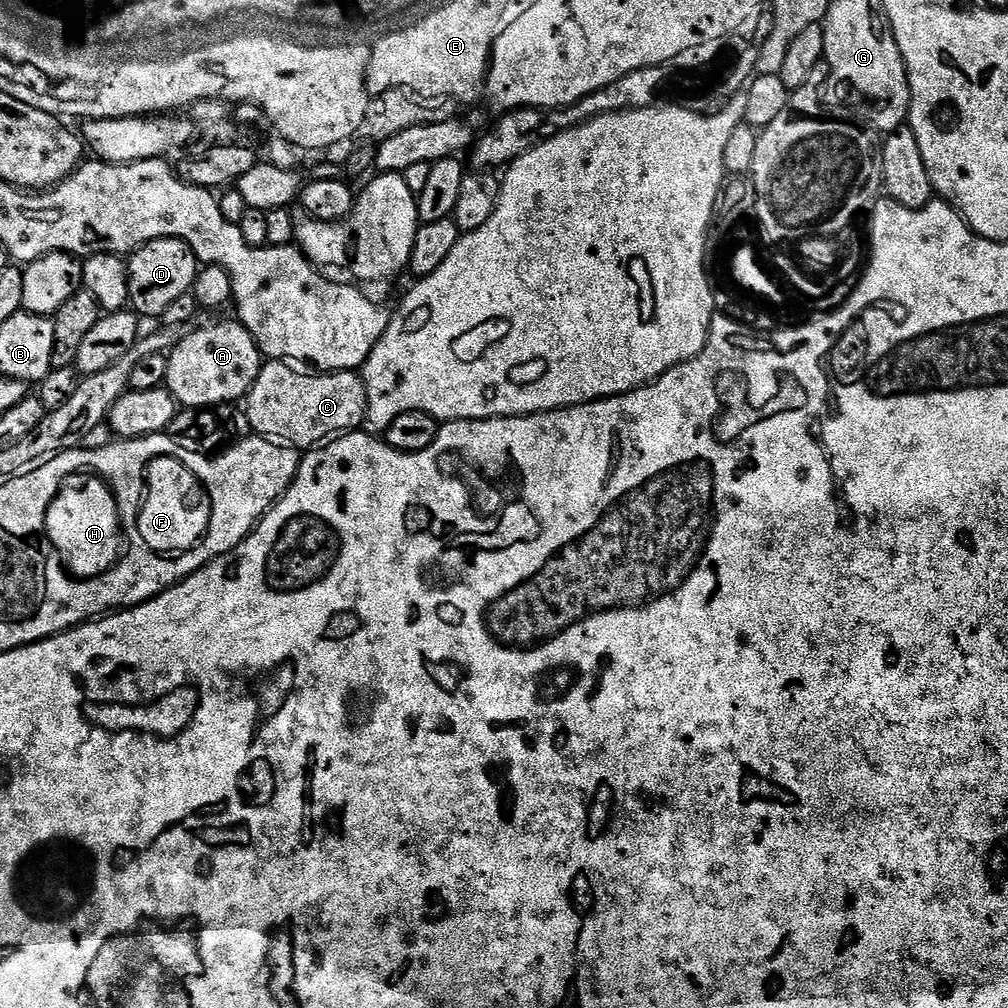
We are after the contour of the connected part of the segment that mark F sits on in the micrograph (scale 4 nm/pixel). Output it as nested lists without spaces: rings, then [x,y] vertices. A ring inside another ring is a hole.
[[[157,452],[156,455],[149,456],[148,460],[141,465],[137,504],[126,514],[131,521],[127,531],[133,531],[136,536],[140,536],[142,544],[148,542],[152,546],[152,550],[174,550],[174,548],[182,548],[182,546],[188,548],[188,544],[192,544],[200,536],[202,530],[204,530],[204,541],[208,540],[208,536],[211,536],[215,515],[216,503],[207,480],[204,480],[194,467],[187,464],[187,460],[181,460],[177,454]]]

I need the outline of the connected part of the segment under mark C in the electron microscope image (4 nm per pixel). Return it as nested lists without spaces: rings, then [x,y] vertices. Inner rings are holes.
[[[265,361],[254,386],[244,399],[247,420],[255,435],[275,439],[298,450],[311,450],[337,434],[359,429],[365,425],[368,415],[368,391],[364,379],[357,371],[338,373],[304,374],[294,370],[287,361]]]

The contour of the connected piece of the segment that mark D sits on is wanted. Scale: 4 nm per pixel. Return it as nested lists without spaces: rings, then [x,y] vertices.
[[[163,236],[157,240],[146,242],[127,257],[126,263],[128,265],[128,303],[131,311],[141,318],[147,318],[147,316],[163,317],[164,312],[170,310],[171,304],[177,298],[191,293],[192,283],[196,281],[198,271],[198,261],[194,250],[185,240],[180,240],[177,236]]]

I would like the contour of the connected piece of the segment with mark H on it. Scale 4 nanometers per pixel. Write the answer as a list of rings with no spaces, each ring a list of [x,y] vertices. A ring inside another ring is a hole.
[[[95,474],[70,476],[64,481],[50,502],[46,524],[53,549],[73,577],[90,580],[101,576],[110,571],[122,555],[120,506],[116,502],[115,492]]]

